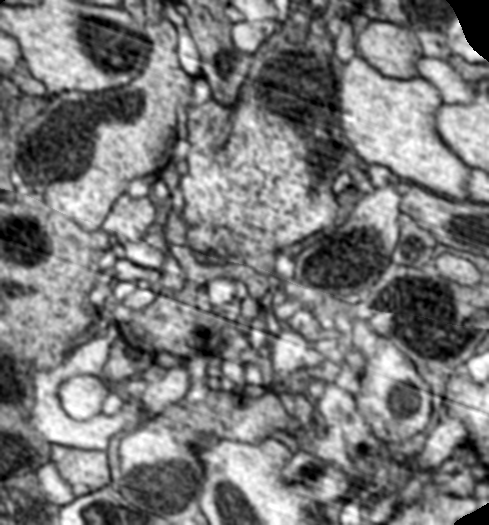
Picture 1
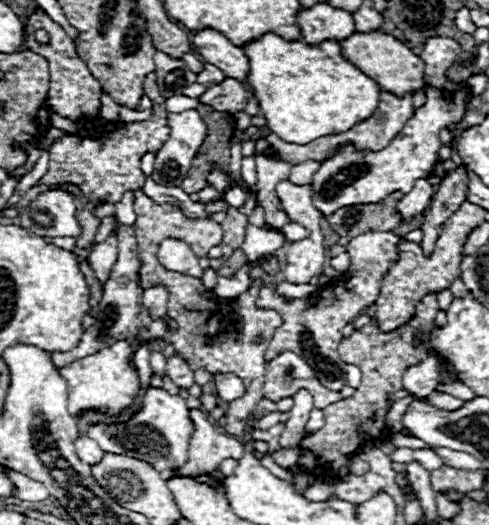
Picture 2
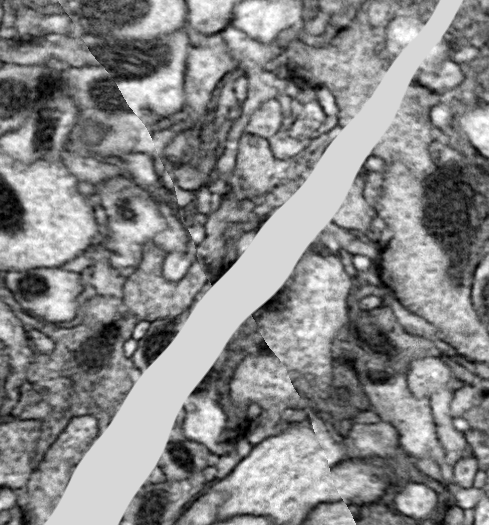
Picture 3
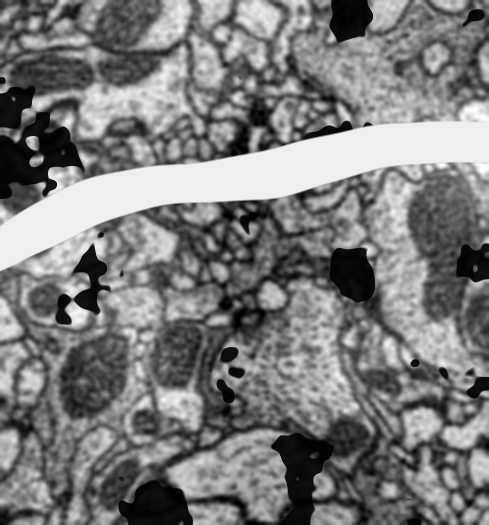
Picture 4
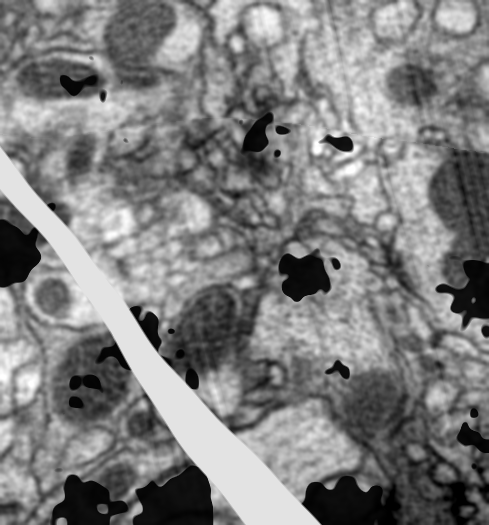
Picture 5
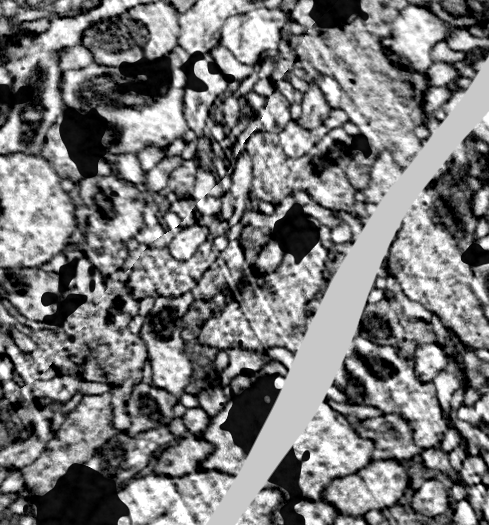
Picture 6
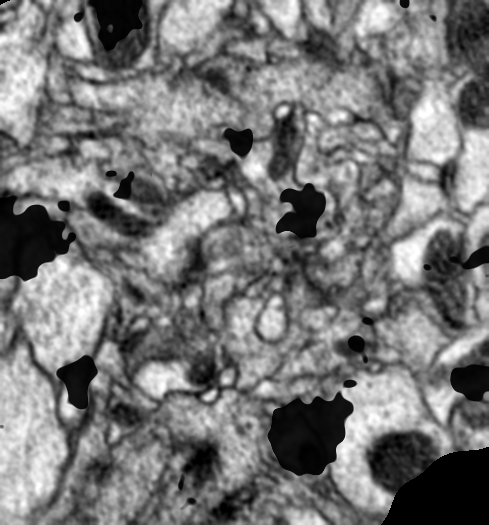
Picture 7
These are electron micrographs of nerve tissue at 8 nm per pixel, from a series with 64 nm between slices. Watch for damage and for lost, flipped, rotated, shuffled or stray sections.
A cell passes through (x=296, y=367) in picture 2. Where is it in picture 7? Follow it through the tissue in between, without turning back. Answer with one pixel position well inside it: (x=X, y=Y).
(x=310, y=166)

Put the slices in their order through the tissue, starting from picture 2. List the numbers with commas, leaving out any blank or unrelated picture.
2, 7, 6, 3, 4, 5, 1

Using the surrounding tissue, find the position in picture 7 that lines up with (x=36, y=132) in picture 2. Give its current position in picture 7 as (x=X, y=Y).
(x=239, y=508)

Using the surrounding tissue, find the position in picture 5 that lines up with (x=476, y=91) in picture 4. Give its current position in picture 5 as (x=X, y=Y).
(x=482, y=107)

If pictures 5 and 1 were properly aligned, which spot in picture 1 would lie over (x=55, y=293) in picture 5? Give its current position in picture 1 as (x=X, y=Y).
(x=400, y=404)

